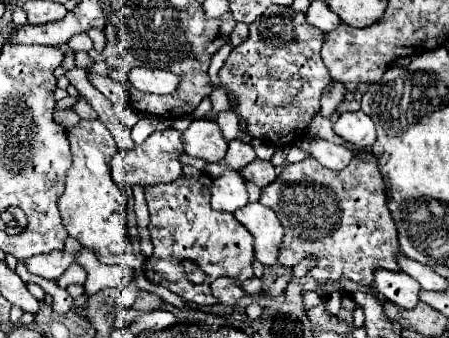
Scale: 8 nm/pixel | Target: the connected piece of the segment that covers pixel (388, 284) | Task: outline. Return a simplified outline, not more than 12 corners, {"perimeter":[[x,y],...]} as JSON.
{"perimeter":[[375,272],[373,292],[403,310],[419,302],[419,282],[405,272]]}

